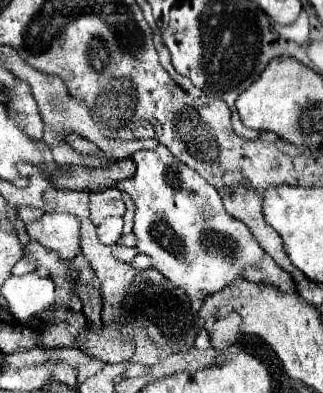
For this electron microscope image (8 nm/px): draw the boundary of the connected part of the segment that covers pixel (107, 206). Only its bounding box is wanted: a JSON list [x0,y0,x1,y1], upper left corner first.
[89,188,125,224]

